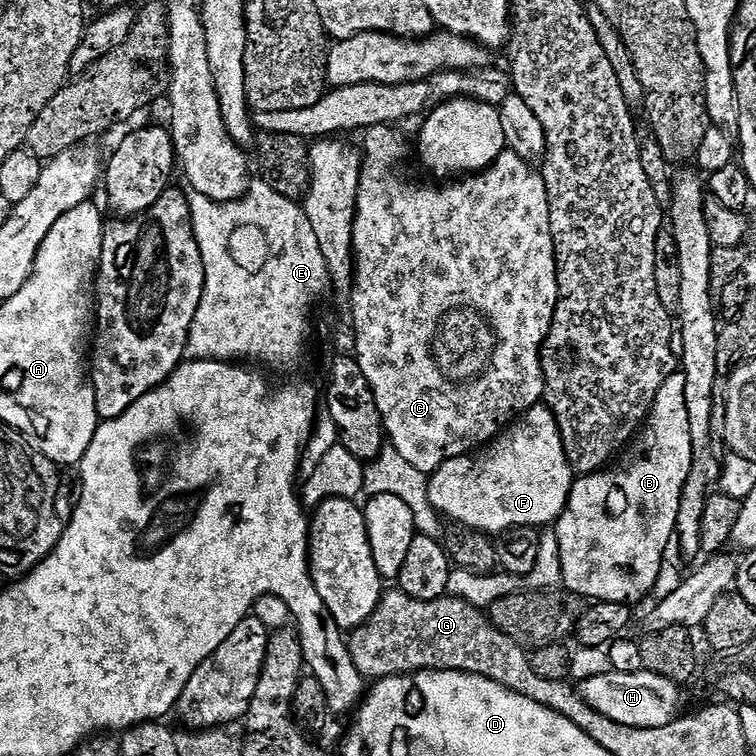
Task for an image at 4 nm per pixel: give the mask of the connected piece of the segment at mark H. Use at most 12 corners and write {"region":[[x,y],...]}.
{"region":[[607,672],[578,691],[622,726],[664,728],[681,689],[653,672]]}

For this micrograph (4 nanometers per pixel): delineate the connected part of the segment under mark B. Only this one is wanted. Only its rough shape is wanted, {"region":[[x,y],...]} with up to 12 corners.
{"region":[[672,372],[620,468],[573,479],[563,587],[636,606],[692,469]]}

